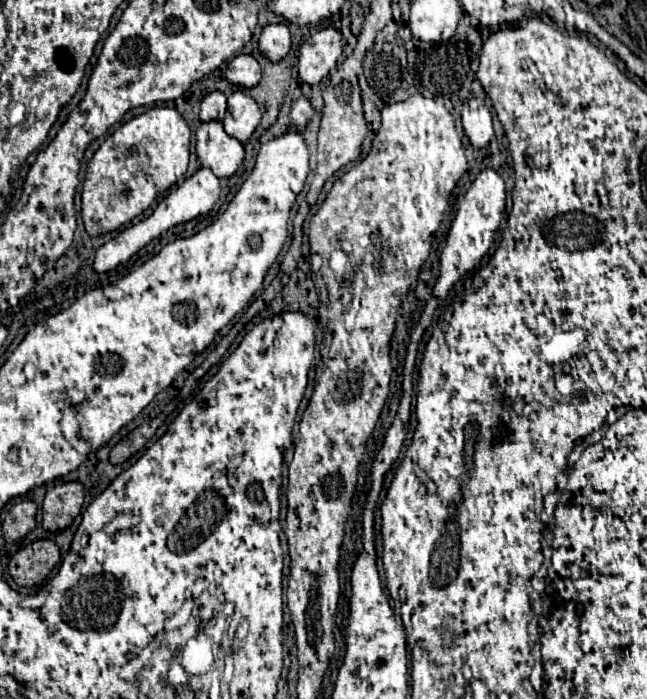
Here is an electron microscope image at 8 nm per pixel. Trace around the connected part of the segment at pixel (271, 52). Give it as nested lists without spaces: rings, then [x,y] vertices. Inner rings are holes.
[[[267,25],[259,37],[259,51],[271,59],[281,61],[291,49],[291,35],[285,25]]]

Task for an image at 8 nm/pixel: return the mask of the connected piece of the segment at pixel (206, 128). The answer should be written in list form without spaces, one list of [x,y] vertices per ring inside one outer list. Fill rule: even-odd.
[[[221,121],[201,123],[197,129],[197,157],[203,167],[209,167],[217,177],[231,177],[243,163],[243,145],[229,137]]]

